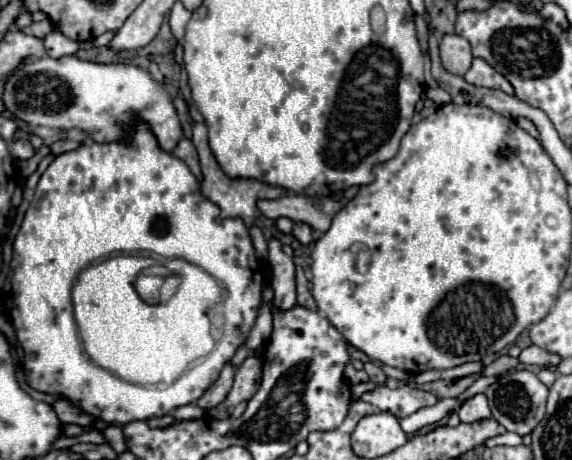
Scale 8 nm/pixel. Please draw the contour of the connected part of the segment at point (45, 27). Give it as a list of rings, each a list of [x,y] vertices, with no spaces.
[[[38,21],[38,23],[32,23],[30,25],[30,29],[32,29],[32,35],[34,37],[38,37],[38,39],[44,39],[48,33],[52,33],[52,23],[50,21]]]

